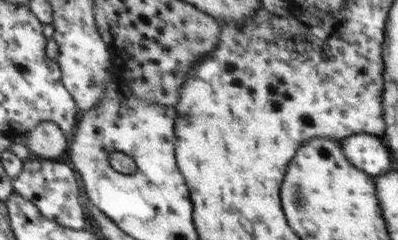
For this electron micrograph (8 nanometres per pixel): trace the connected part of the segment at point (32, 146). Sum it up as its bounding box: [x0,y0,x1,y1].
[25,121,70,160]

